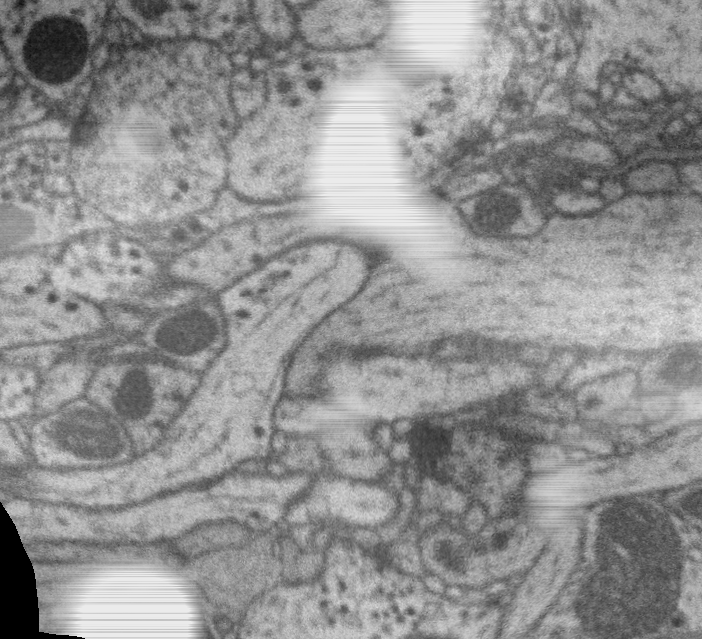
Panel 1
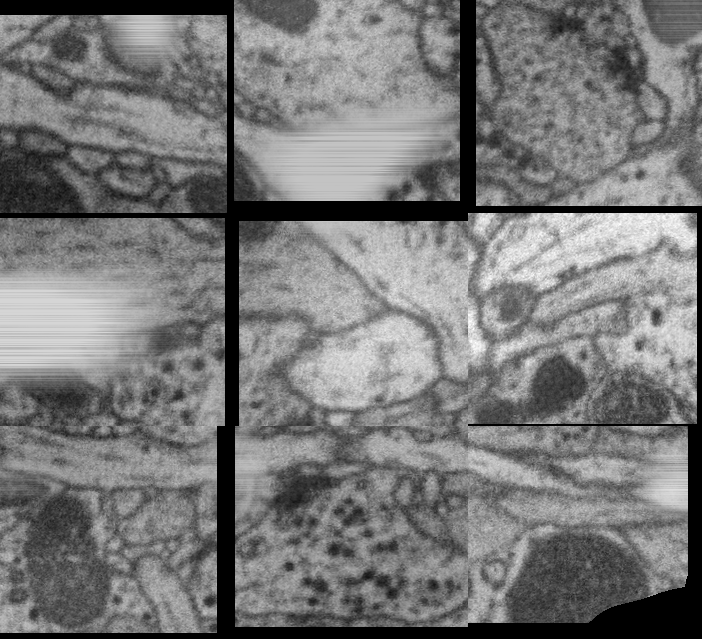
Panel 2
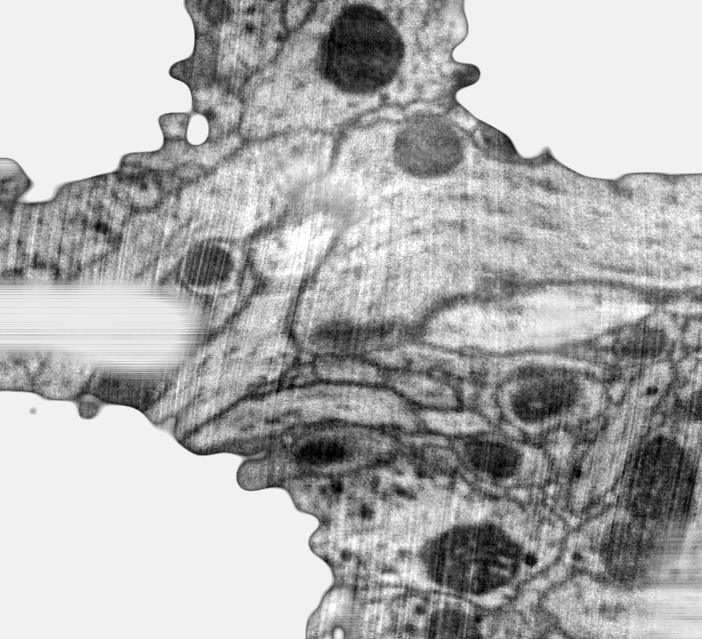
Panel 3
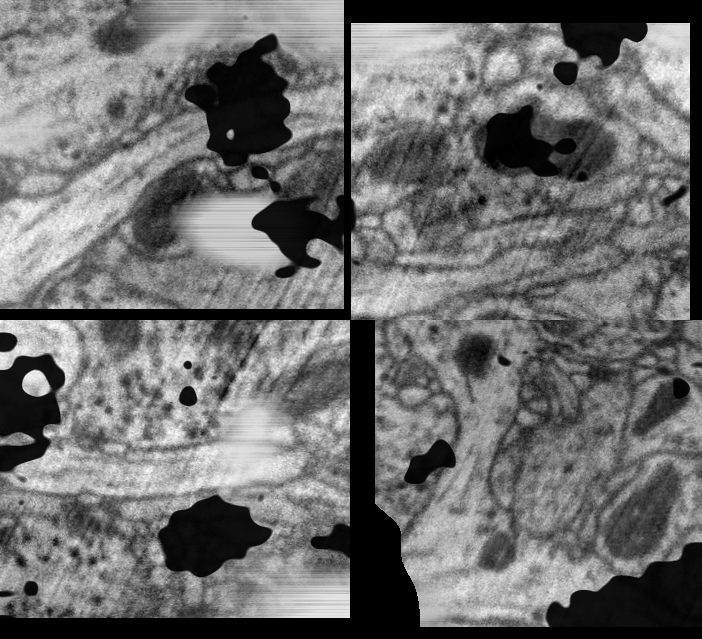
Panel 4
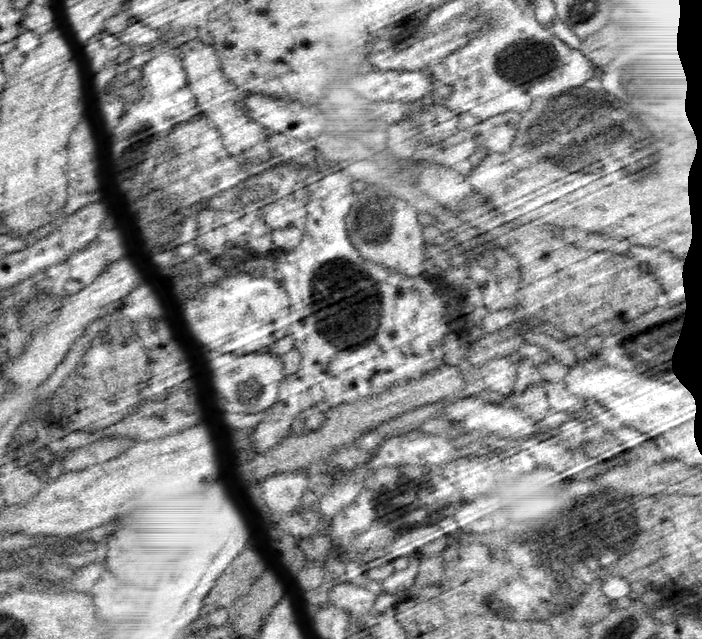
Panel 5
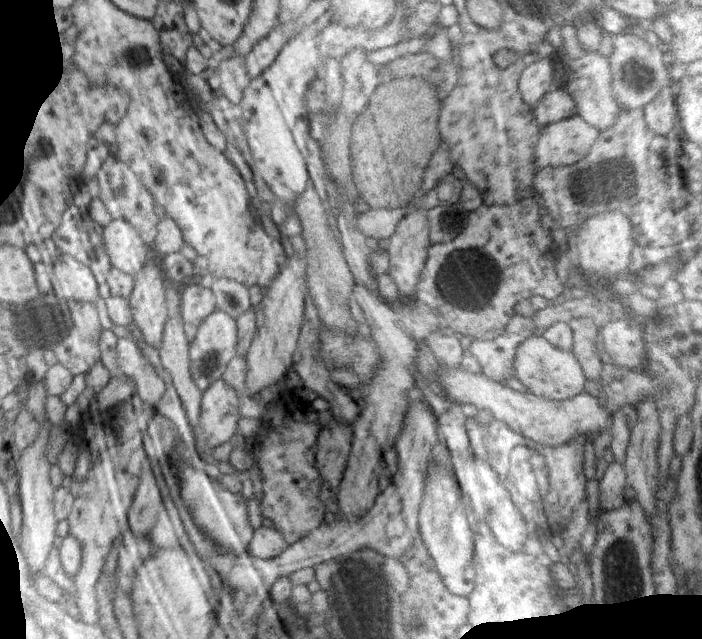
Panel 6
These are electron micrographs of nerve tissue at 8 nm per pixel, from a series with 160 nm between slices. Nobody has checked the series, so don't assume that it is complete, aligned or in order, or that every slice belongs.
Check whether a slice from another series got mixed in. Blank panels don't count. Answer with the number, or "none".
6

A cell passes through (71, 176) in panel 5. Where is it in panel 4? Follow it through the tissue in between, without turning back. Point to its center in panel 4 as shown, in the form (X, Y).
(556, 468)

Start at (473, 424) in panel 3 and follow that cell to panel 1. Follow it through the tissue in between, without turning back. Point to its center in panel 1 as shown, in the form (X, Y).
(328, 498)

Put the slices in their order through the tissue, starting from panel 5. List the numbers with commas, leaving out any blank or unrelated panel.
5, 4, 2, 1, 3

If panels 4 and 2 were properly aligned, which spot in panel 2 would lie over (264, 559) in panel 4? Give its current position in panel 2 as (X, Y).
(118, 560)

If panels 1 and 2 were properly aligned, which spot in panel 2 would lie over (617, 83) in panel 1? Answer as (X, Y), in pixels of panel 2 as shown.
(82, 44)

